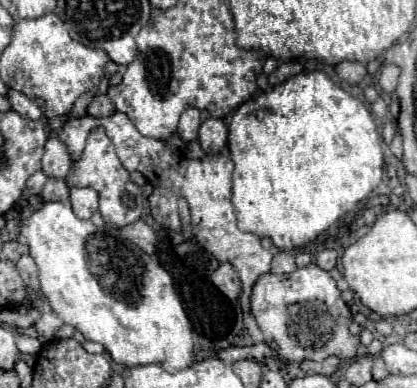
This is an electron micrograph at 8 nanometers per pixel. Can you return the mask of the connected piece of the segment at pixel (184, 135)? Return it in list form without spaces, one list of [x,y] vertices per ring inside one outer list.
[[[189,107],[183,111],[181,115],[181,121],[179,121],[179,127],[177,127],[177,133],[183,141],[195,141],[197,139],[197,133],[199,133],[199,125],[201,125],[201,119],[199,119],[199,111]]]

